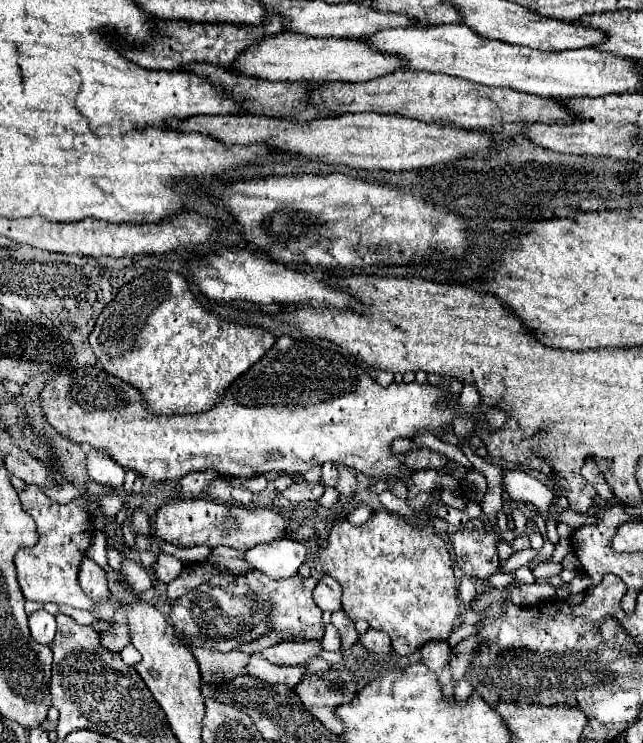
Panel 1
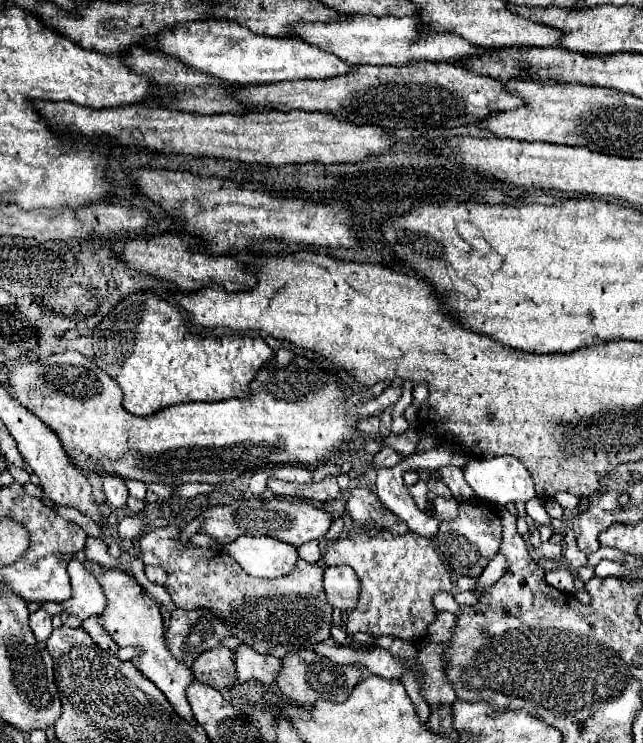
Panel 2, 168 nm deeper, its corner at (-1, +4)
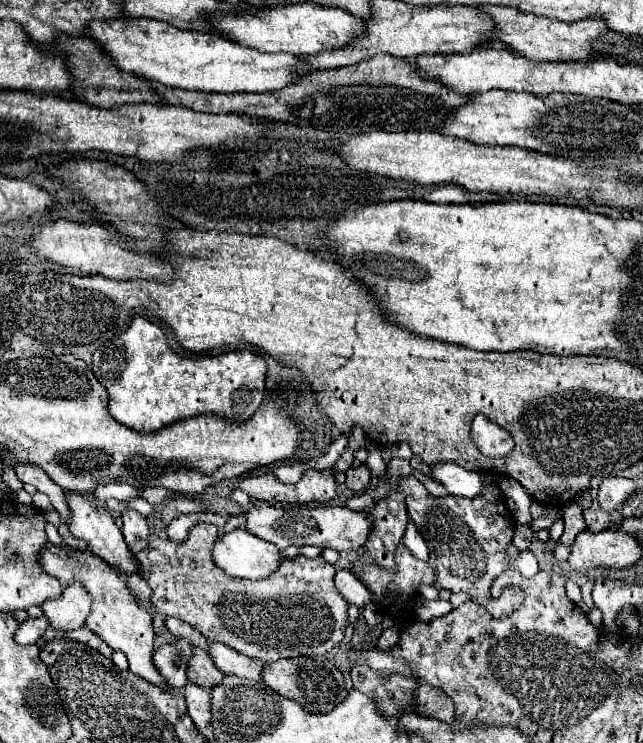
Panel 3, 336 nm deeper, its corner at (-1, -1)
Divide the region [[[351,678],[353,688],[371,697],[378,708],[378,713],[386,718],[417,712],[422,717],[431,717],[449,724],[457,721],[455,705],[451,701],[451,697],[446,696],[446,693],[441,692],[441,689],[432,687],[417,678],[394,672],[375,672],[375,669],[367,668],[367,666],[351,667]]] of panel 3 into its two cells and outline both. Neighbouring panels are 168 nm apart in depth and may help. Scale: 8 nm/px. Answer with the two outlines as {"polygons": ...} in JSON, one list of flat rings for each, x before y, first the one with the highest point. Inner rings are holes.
{"polygons":[[[367,666,351,667,353,688,371,697,378,708,378,713,386,718,415,712,415,678,394,672,375,672]],[[415,678,415,712,422,717,431,717,452,724,456,720,455,705,450,696,441,689,432,687,426,682]]]}

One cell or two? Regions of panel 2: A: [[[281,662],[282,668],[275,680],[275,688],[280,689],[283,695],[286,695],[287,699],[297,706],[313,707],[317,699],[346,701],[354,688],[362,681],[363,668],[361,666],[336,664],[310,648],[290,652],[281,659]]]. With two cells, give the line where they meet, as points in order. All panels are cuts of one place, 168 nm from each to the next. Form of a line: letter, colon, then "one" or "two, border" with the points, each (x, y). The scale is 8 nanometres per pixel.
A: one

